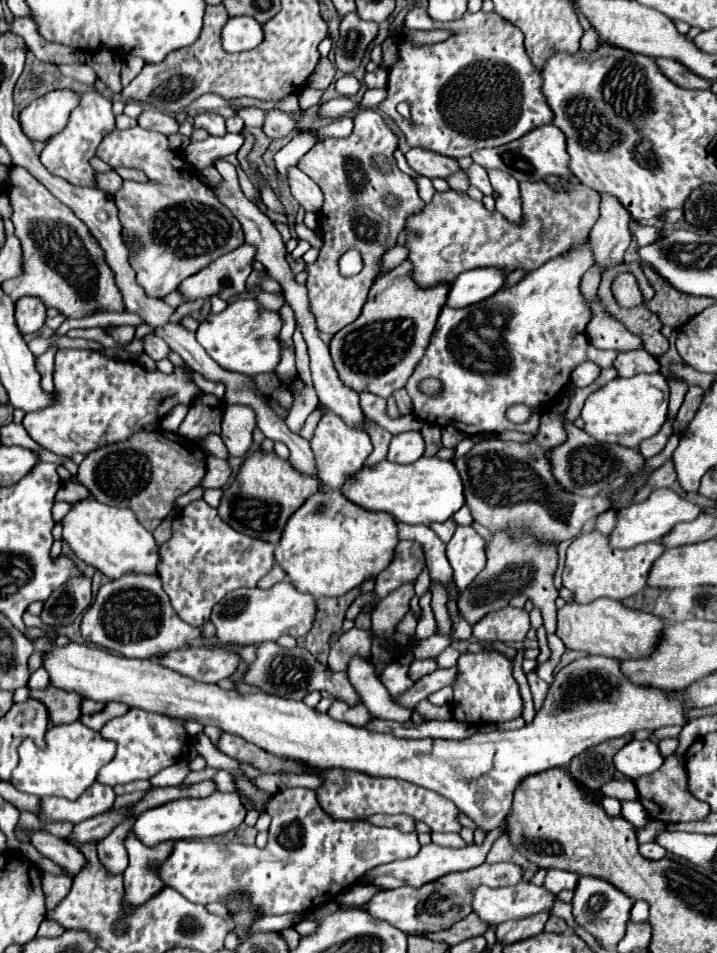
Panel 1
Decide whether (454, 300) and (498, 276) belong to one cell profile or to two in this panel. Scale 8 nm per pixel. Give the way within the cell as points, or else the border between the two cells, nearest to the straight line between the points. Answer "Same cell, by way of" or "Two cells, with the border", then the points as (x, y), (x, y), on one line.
Same cell, by way of (463, 285)

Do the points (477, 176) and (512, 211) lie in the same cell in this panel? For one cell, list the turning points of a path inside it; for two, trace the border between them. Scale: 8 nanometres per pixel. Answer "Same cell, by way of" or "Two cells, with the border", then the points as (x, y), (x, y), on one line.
Two cells, with the border (487, 171), (489, 181), (491, 182), (493, 188), (493, 195)

